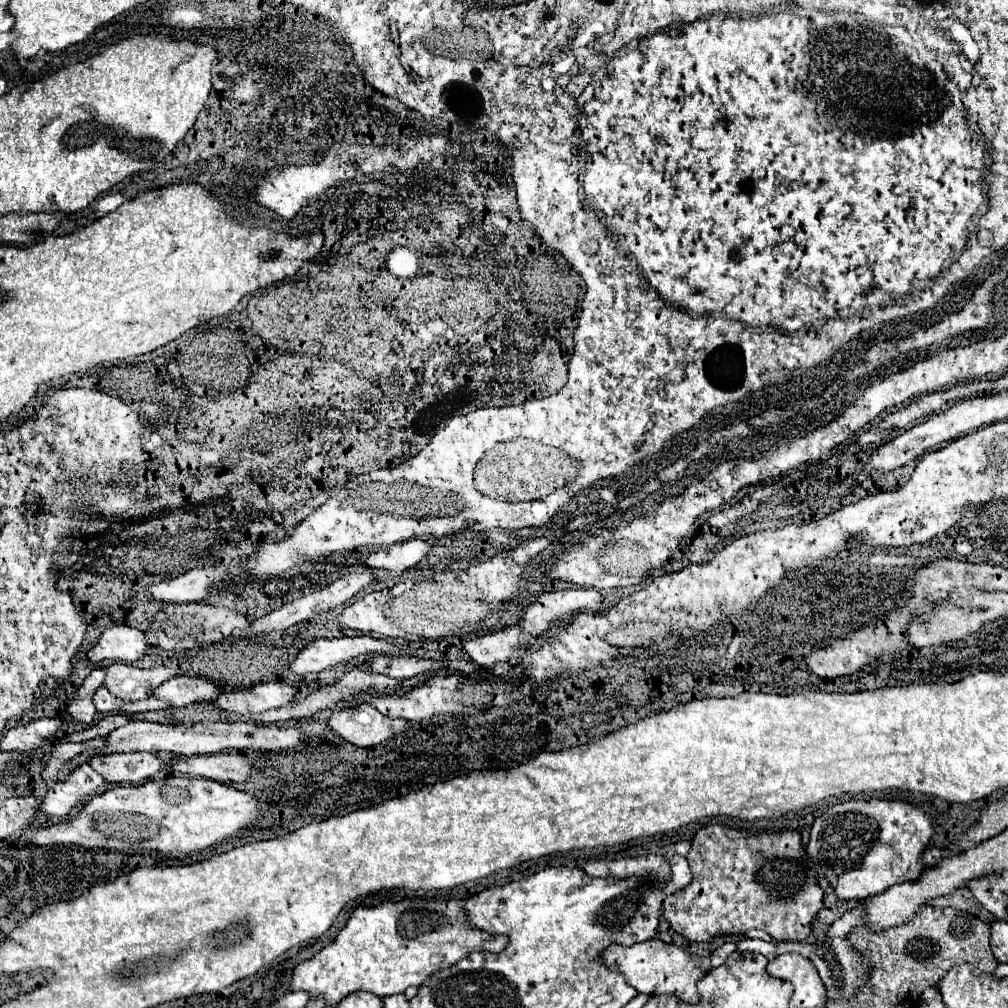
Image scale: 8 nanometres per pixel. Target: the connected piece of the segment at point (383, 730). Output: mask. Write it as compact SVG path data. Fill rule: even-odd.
M368 703L340 709L334 733L356 747L372 747L406 729L404 719L388 719Z

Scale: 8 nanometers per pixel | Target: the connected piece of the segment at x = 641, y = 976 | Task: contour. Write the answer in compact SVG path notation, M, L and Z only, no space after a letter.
M660 939L636 943L632 947L624 947L618 943L612 943L602 953L602 963L612 967L618 965L620 971L626 975L626 981L638 991L646 995L676 995L678 999L686 1003L698 1003L698 987L696 983L704 977L704 969L694 961L694 953L690 953L686 947L676 943L664 943Z

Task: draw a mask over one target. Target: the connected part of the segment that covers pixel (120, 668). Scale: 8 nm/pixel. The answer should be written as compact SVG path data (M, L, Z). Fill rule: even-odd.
M112 663L104 667L106 689L124 701L138 701L152 693L154 687L164 683L174 675L182 675L178 669L170 667L152 667L152 669L138 669L126 663Z

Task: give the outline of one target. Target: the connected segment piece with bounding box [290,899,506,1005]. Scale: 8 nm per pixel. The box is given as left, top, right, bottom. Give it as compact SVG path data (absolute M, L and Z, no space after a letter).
M404 899L396 903L384 901L382 905L376 905L376 907L358 907L350 915L346 927L338 933L338 937L328 947L324 947L314 957L302 961L294 969L290 991L308 991L310 997L324 995L328 1005L340 1003L348 993L358 989L372 991L378 997L386 997L386 995L404 993L410 985L420 987L432 973L458 963L472 951L490 951L490 953L504 951L506 947L504 935L488 935L486 931L472 927L466 919L464 903L466 899L440 899L440 905L434 899L430 901Z

